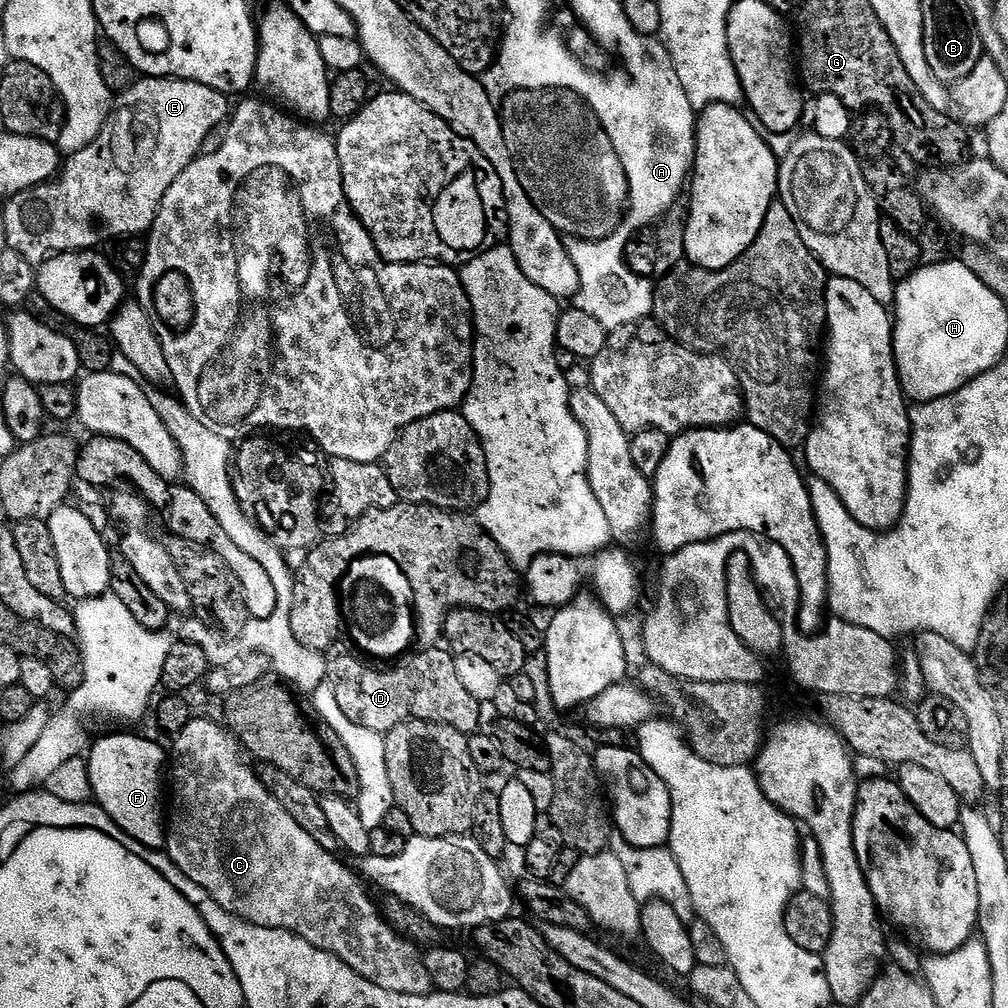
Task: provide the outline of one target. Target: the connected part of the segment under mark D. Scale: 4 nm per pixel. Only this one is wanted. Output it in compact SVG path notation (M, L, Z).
M425 651L420 661L408 664L397 672L375 672L370 665L359 660L359 655L342 657L334 666L334 695L338 698L338 706L346 710L346 718L381 734L387 734L396 725L413 718L448 724L465 734L479 733L482 728L481 701L476 700L466 686L462 686L453 653L440 651Z

